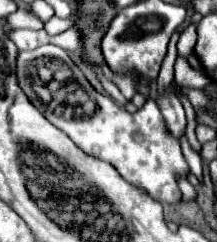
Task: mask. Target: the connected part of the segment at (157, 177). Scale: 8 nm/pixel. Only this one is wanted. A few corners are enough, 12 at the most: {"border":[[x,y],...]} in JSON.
{"border":[[18,51],[28,101],[158,201],[188,165],[152,99],[130,115],[66,51]]}

